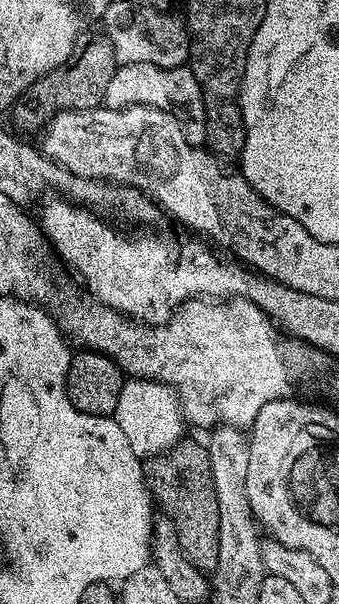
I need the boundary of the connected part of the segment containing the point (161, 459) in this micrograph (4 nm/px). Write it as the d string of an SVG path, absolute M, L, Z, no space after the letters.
M183 439L178 444L145 462L146 487L150 496L174 524L178 545L186 556L203 571L213 570L220 559L220 507L212 483L210 450L198 441Z

